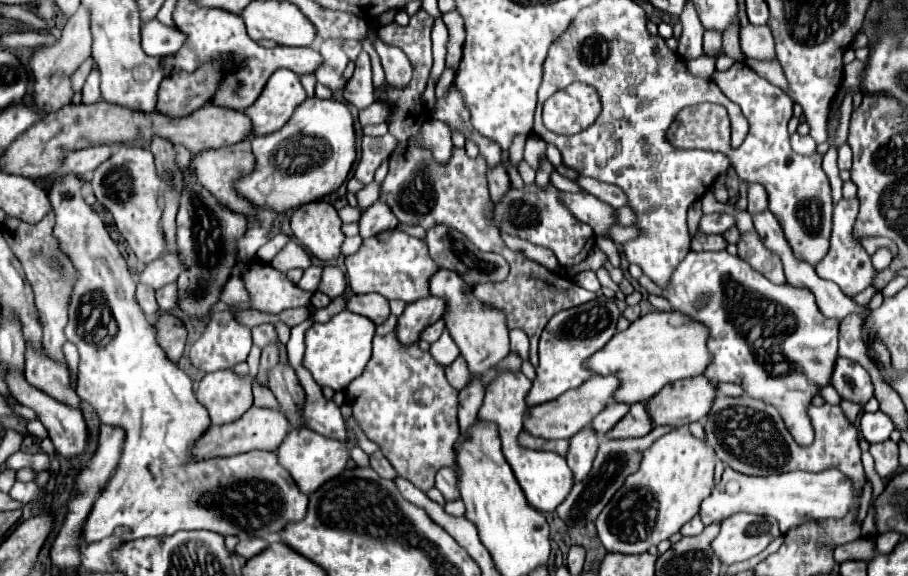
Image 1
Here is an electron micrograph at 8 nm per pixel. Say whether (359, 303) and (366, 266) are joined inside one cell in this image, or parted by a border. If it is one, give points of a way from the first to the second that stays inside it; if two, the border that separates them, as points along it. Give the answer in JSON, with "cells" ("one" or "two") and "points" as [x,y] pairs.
{"cells":"two","points":[[353,293],[378,293],[384,296],[384,298],[387,298],[389,301]]}

